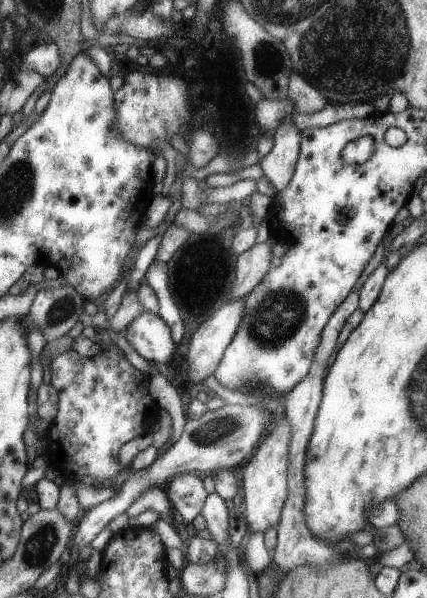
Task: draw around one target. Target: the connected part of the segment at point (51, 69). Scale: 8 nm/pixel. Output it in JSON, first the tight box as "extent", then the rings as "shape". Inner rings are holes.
{"extent":[20,42,64,80],"shape":[[[53,42],[49,45],[34,47],[34,49],[29,48],[20,57],[20,70],[40,73],[46,77],[46,80],[56,77],[62,65],[64,61],[62,61],[60,49]]]}

